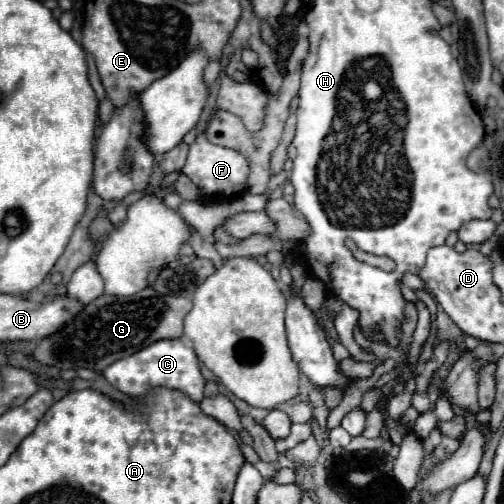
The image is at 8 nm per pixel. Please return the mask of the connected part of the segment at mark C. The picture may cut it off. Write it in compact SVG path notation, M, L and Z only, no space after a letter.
M158 340L128 358L116 360L102 374L116 390L120 390L128 396L134 396L134 398L148 394L148 390L156 388L156 386L180 390L186 396L190 396L194 402L200 402L204 398L206 380L200 372L196 352L192 348L188 348L182 340Z

